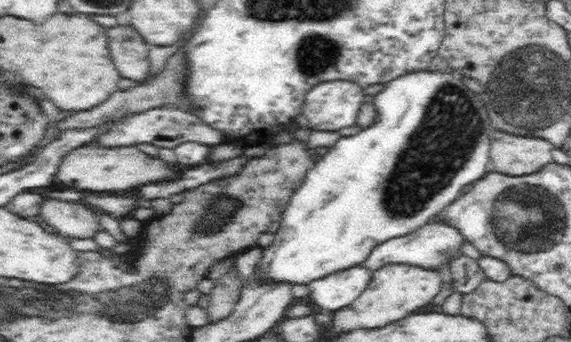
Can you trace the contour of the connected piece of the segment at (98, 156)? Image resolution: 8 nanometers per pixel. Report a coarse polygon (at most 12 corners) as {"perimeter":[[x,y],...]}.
{"perimeter":[[137,146],[68,151],[56,177],[83,191],[121,191],[177,174]]}

